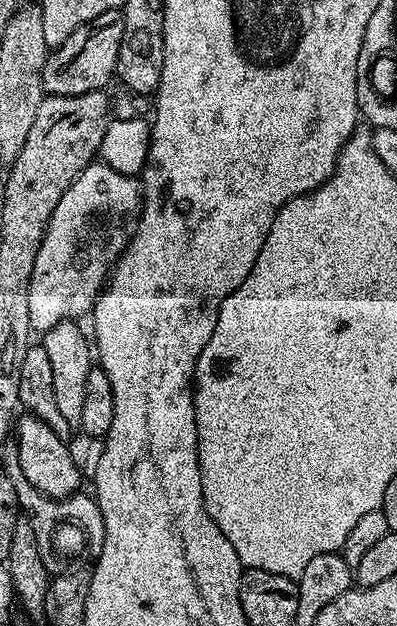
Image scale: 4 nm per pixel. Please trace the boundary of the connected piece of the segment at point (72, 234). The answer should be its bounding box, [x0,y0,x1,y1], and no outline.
[30,161,142,332]

